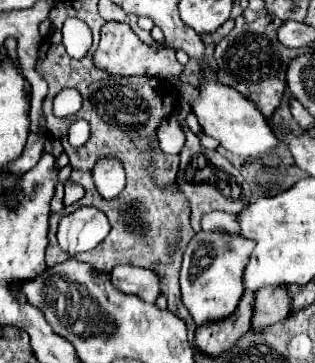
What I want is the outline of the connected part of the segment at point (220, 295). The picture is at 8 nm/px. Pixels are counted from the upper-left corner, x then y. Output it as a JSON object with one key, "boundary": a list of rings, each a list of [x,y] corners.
{"boundary":[[[198,231],[186,245],[180,273],[182,301],[196,323],[224,319],[234,313],[244,293],[242,275],[250,259],[252,247],[252,239],[244,239],[240,235],[224,231]]]}

